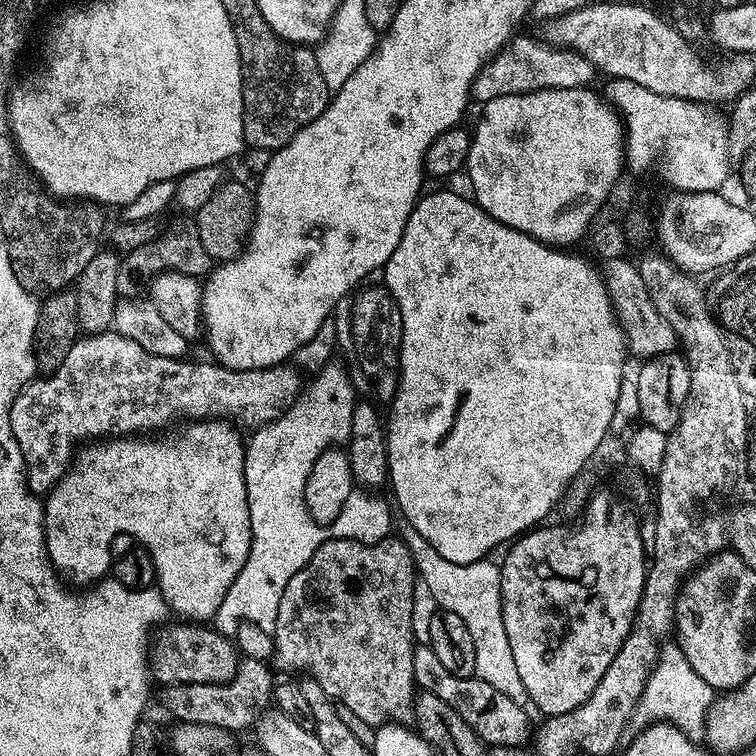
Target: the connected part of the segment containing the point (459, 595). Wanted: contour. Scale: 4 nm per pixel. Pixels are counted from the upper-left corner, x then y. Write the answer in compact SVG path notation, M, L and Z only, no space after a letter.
M403 518L397 521L396 534L411 550L419 579L430 588L430 593L434 594L439 607L458 614L458 618L462 618L462 622L466 622L466 627L470 629L470 638L474 638L475 679L490 682L494 690L506 694L508 698L514 698L514 702L527 705L528 691L526 686L522 686L522 677L518 674L518 665L514 663L510 638L506 638L506 626L502 618L500 564L491 564L491 559L488 558L469 564L448 562Z

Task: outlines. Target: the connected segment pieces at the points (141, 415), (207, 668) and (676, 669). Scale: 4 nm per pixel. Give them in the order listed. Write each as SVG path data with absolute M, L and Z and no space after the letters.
M115 330L81 335L76 344L70 346L70 354L62 358L62 366L58 366L56 372L33 378L12 403L10 426L22 450L29 490L37 494L51 492L68 471L78 446L85 442L97 438L128 438L133 434L147 433L144 432L147 428L164 428L185 418L192 422L231 418L251 426L269 424L279 418L302 391L302 379L294 369L288 368L292 366L287 363L258 370L230 370L219 362L195 364L190 359L148 353L138 342Z
M173 622L165 623L163 627L161 627L159 631L155 633L154 639L151 641L150 644L150 672L151 675L155 677L155 679L157 676L157 678L161 680L162 682L161 685L171 686L173 684L226 684L228 683L229 680L232 679L233 676L236 675L238 671L238 660L236 664L236 658L238 659L238 649L236 644L233 643L233 641L229 639L229 637L227 640L227 638L224 637L222 633L215 632L215 630L216 631L220 630L217 630L215 627L212 627L213 629L206 628L210 626L205 626L203 623L200 622L178 622L182 624L172 624L172 623Z
M668 643L660 649L660 660L654 666L642 690L642 698L638 698L638 706L632 713L631 723L647 726L667 722L682 729L691 740L703 741L708 727L708 712L714 699L714 689L694 671L694 666L690 666L690 661L687 660L686 654L682 654L679 643Z

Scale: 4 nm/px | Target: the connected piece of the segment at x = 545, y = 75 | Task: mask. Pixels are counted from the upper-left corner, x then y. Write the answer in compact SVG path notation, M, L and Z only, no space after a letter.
M517 34L509 44L498 53L491 62L476 75L472 83L471 99L477 102L502 98L506 94L526 94L534 90L547 88L587 88L593 83L592 79L598 76L598 69L585 56L572 48L556 48L552 44L545 44L543 39Z

